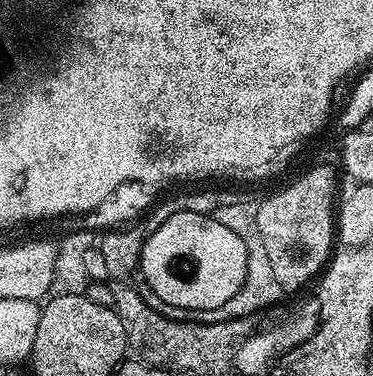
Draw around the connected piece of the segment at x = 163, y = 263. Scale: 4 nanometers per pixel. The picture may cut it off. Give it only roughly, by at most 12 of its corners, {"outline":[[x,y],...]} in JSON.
{"outline":[[171,215],[139,276],[174,307],[217,309],[247,245],[213,215]]}

